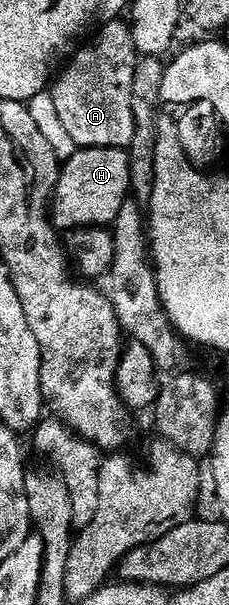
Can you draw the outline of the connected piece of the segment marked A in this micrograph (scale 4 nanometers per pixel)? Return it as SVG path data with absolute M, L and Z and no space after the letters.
M106 21L101 24L102 32L87 47L73 52L74 60L61 68L60 74L53 80L52 94L56 101L56 110L60 112L60 122L68 129L72 141L79 148L84 147L120 147L129 148L136 133L136 117L132 109L132 77L140 58L134 44L131 24L126 21Z

